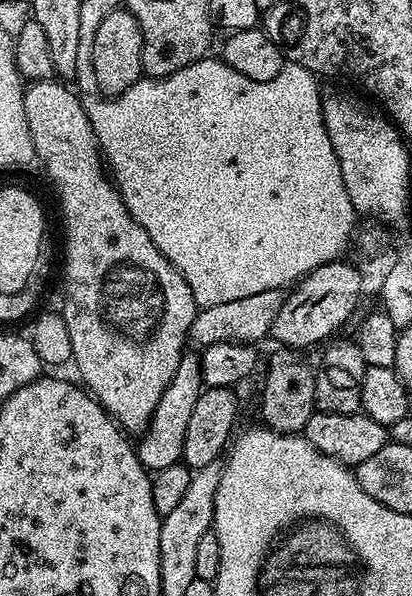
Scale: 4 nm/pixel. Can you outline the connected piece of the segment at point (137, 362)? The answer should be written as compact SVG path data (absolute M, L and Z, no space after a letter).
M58 80L32 82L25 87L20 98L24 104L28 128L32 132L32 144L36 148L41 165L46 165L47 176L58 185L58 198L62 201L62 222L66 225L66 299L63 300L62 306L60 305L60 313L68 324L68 336L72 339L72 366L73 369L78 369L78 374L82 377L81 385L104 407L107 414L127 435L138 436L145 431L152 412L156 412L156 404L160 404L160 396L164 396L164 392L170 387L172 376L176 376L176 368L188 346L190 326L194 322L196 313L196 303L192 296L192 288L188 288L182 273L158 251L156 244L152 244L152 236L148 236L148 232L144 232L141 224L128 212L122 194L114 185L111 175L104 165L94 129L88 120L86 109L82 106L81 97L71 87L70 91L66 86L69 85Z

